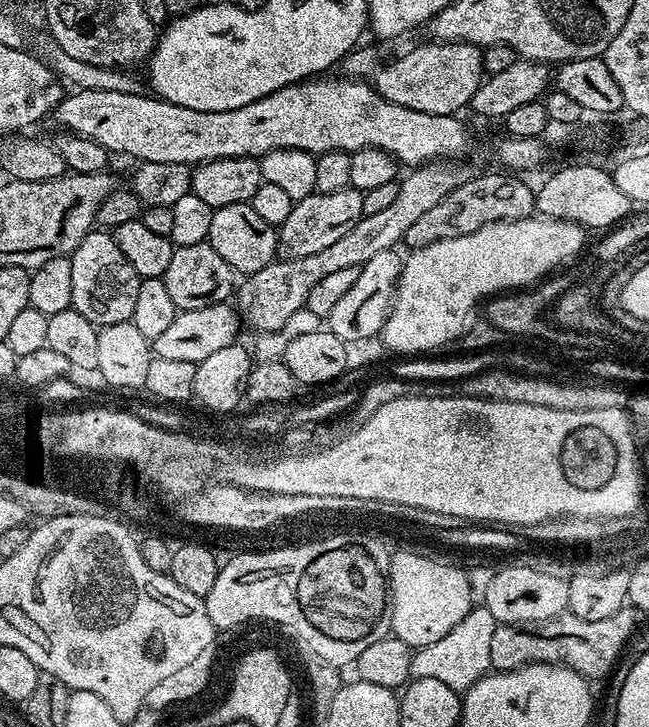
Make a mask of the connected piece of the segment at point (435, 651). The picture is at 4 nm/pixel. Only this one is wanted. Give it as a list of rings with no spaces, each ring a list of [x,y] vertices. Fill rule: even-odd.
[[[474,606],[438,642],[430,642],[430,646],[422,646],[415,649],[412,654],[412,676],[415,678],[438,678],[438,682],[446,682],[446,686],[453,688],[455,692],[465,693],[474,682],[488,675],[492,668],[490,662],[490,641],[494,630],[498,627],[494,614],[483,606]]]

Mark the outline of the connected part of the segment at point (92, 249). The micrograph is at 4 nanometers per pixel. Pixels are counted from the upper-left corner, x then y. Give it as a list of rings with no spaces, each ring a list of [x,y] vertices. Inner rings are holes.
[[[108,230],[88,232],[86,238],[78,242],[70,259],[74,285],[70,298],[75,312],[97,326],[131,321],[142,278],[118,248],[115,235]]]

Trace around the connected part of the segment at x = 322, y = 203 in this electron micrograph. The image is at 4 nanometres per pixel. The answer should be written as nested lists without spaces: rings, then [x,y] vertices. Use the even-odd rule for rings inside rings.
[[[351,186],[333,192],[313,192],[311,196],[293,203],[286,222],[278,226],[278,248],[285,257],[297,260],[306,258],[306,254],[318,254],[326,246],[338,242],[346,230],[353,228],[361,216],[364,193]]]

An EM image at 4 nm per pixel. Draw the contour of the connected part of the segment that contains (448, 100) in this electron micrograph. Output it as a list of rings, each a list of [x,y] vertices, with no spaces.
[[[427,43],[410,49],[389,64],[387,61],[374,77],[376,91],[390,102],[410,110],[422,110],[422,114],[450,116],[459,113],[459,108],[467,109],[486,76],[485,53],[475,44]]]

